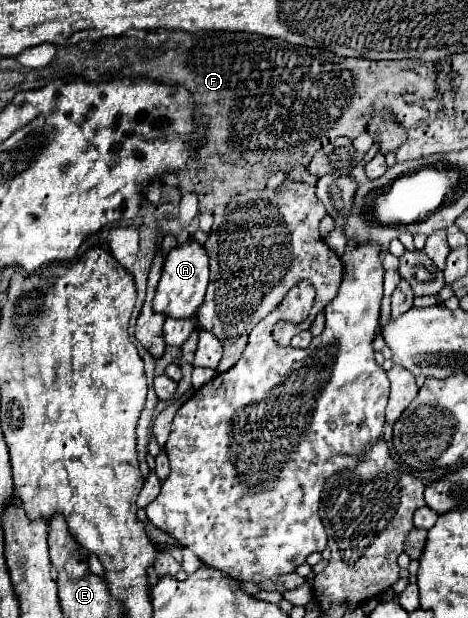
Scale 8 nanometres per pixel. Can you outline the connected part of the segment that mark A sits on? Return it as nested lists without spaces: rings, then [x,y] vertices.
[[[189,240],[177,248],[173,248],[163,264],[161,278],[157,284],[153,310],[157,314],[165,314],[171,318],[193,318],[197,308],[203,304],[205,290],[209,284],[209,258],[201,244],[195,240]]]

